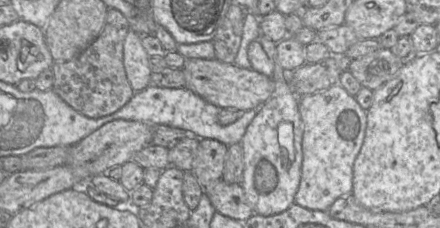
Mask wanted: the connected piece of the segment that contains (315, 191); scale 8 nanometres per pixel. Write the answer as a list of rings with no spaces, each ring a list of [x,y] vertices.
[[[339,83],[299,98],[303,122],[301,180],[294,202],[304,208],[328,211],[336,199],[353,189],[353,166],[362,147],[367,112]]]

